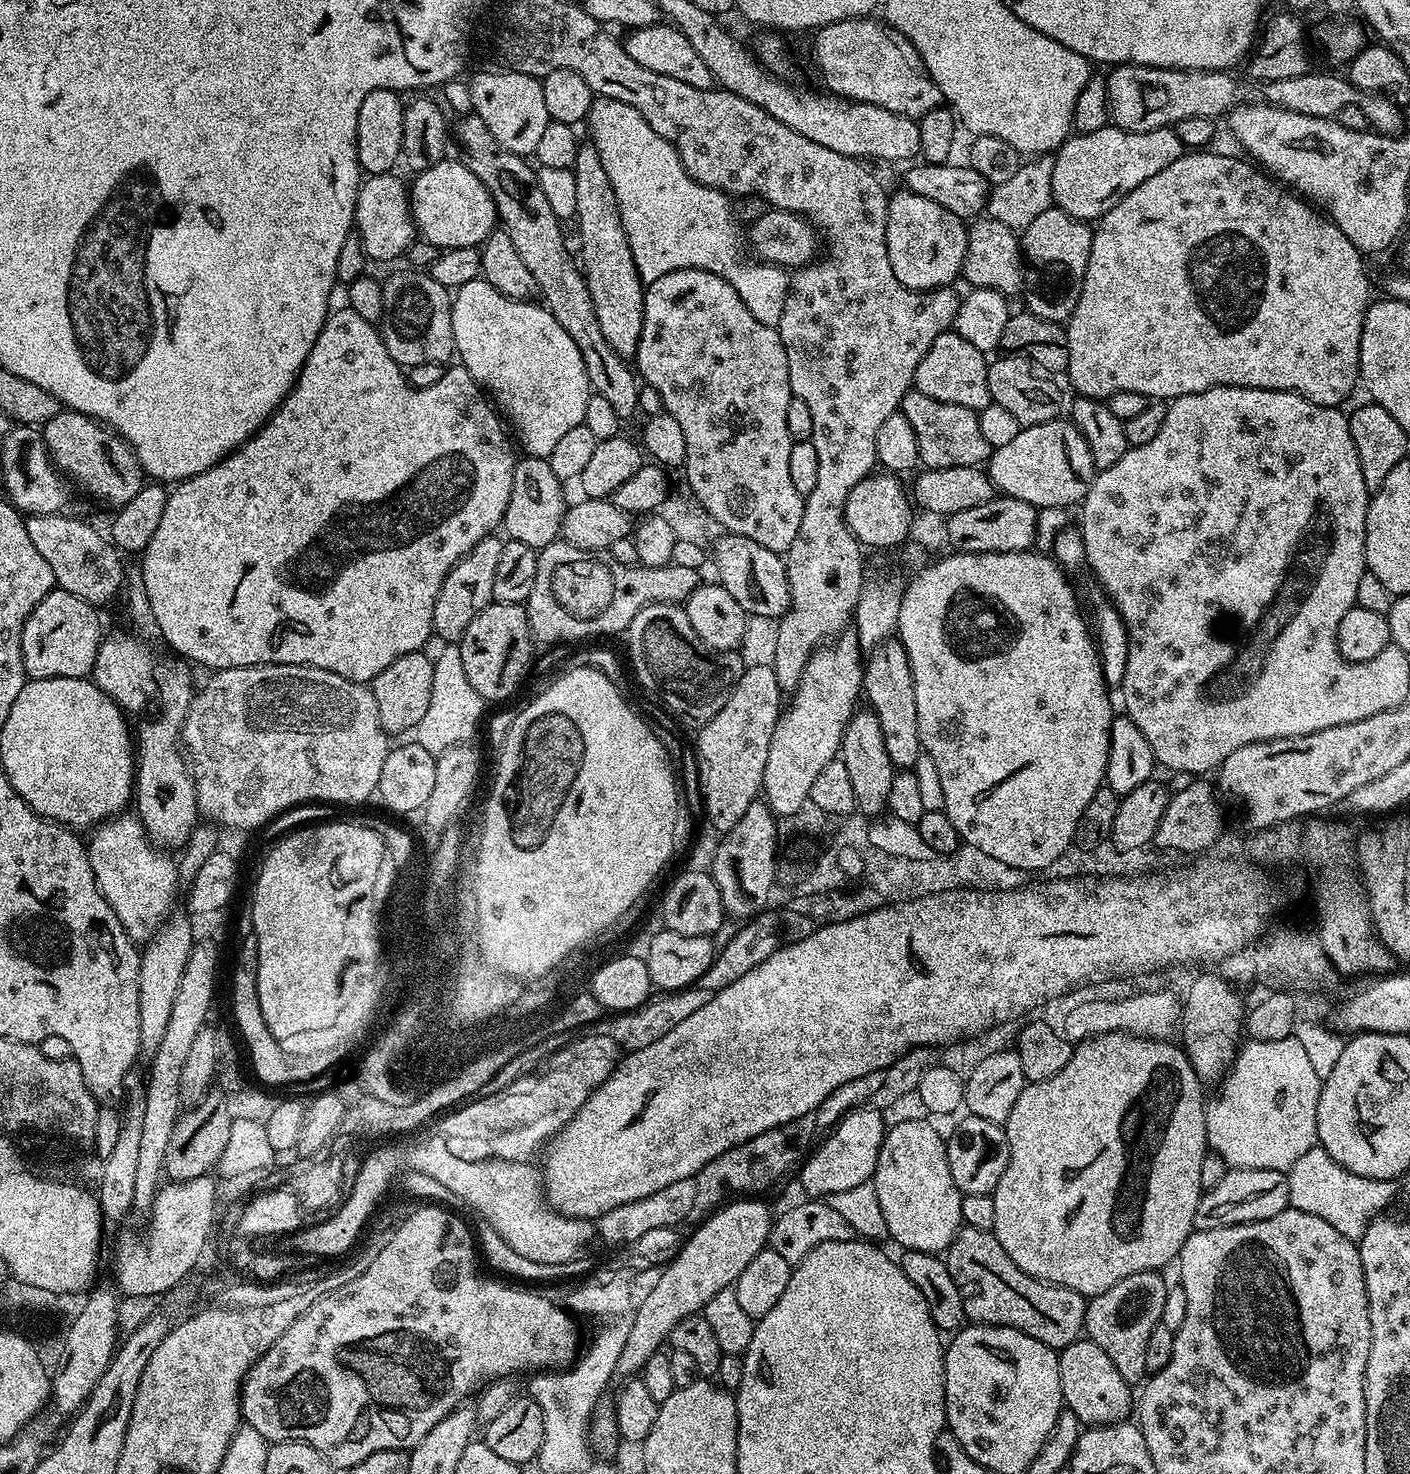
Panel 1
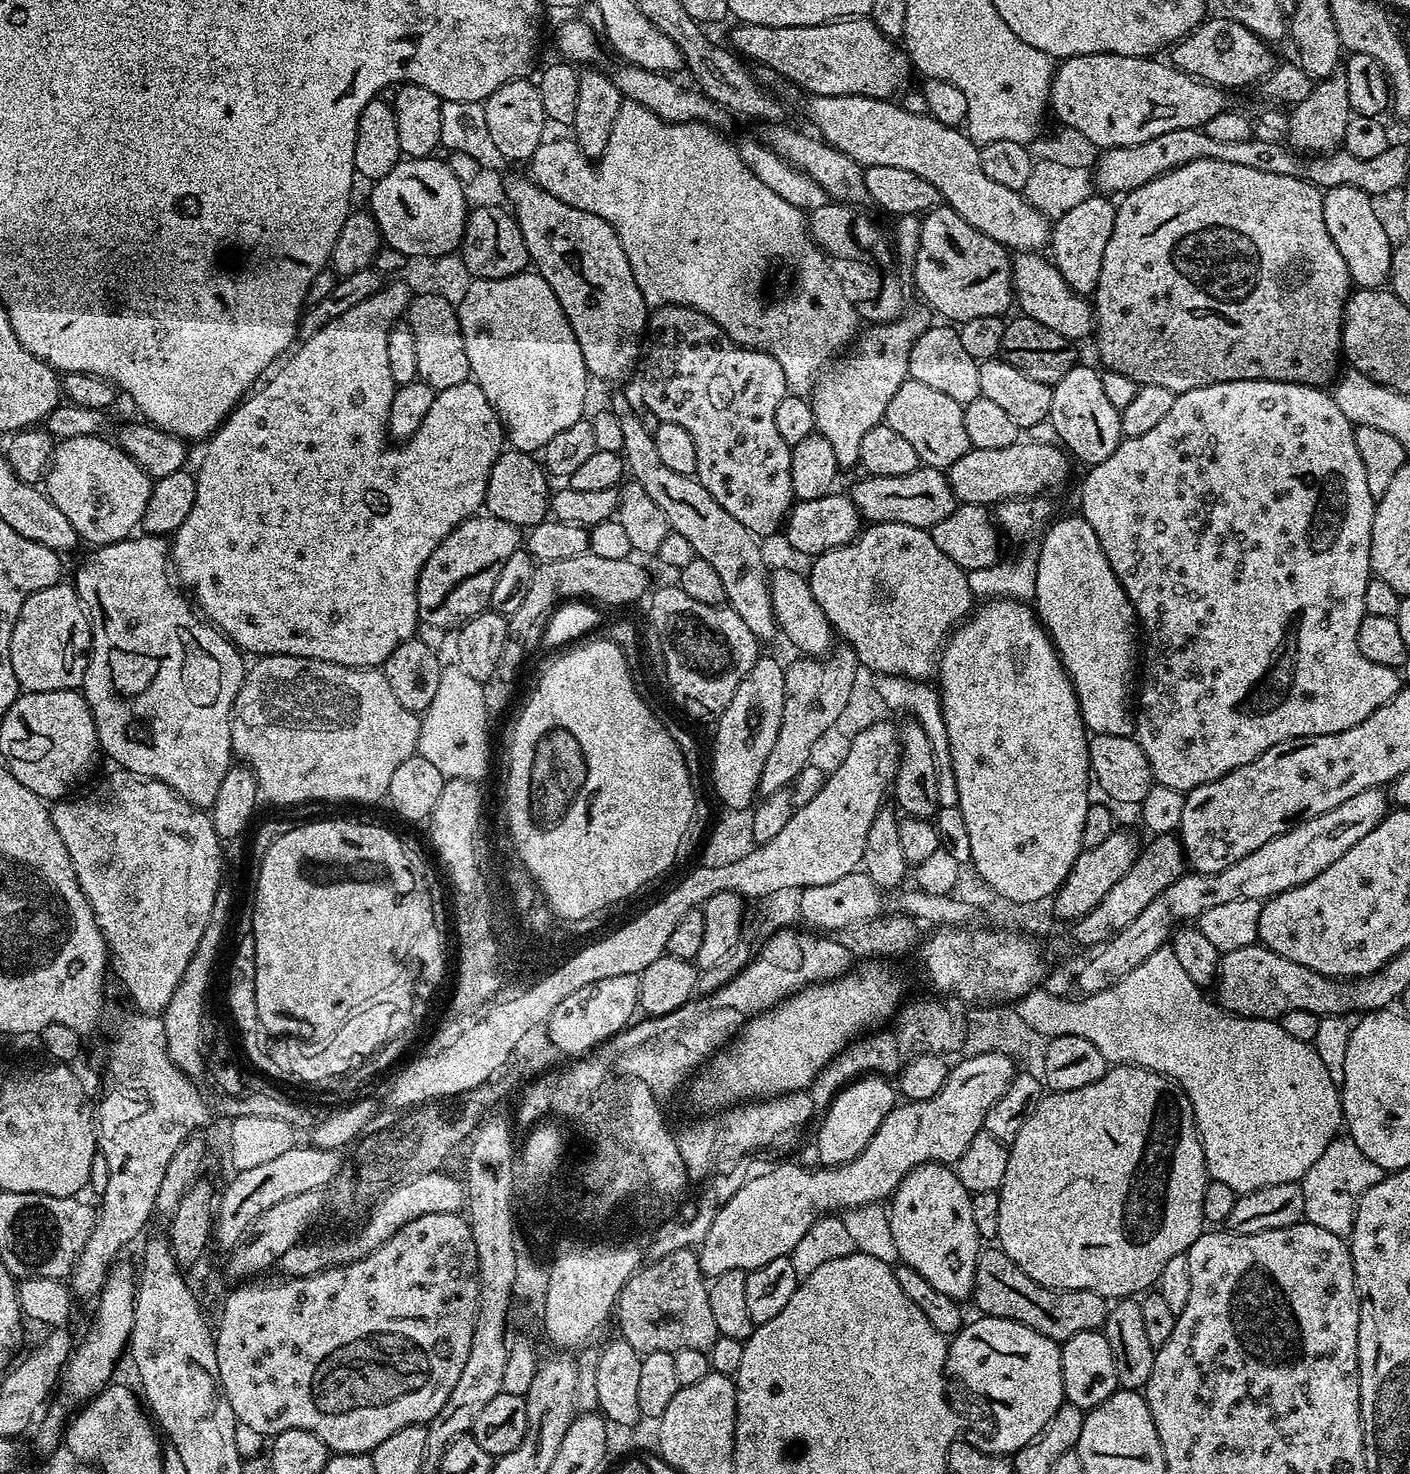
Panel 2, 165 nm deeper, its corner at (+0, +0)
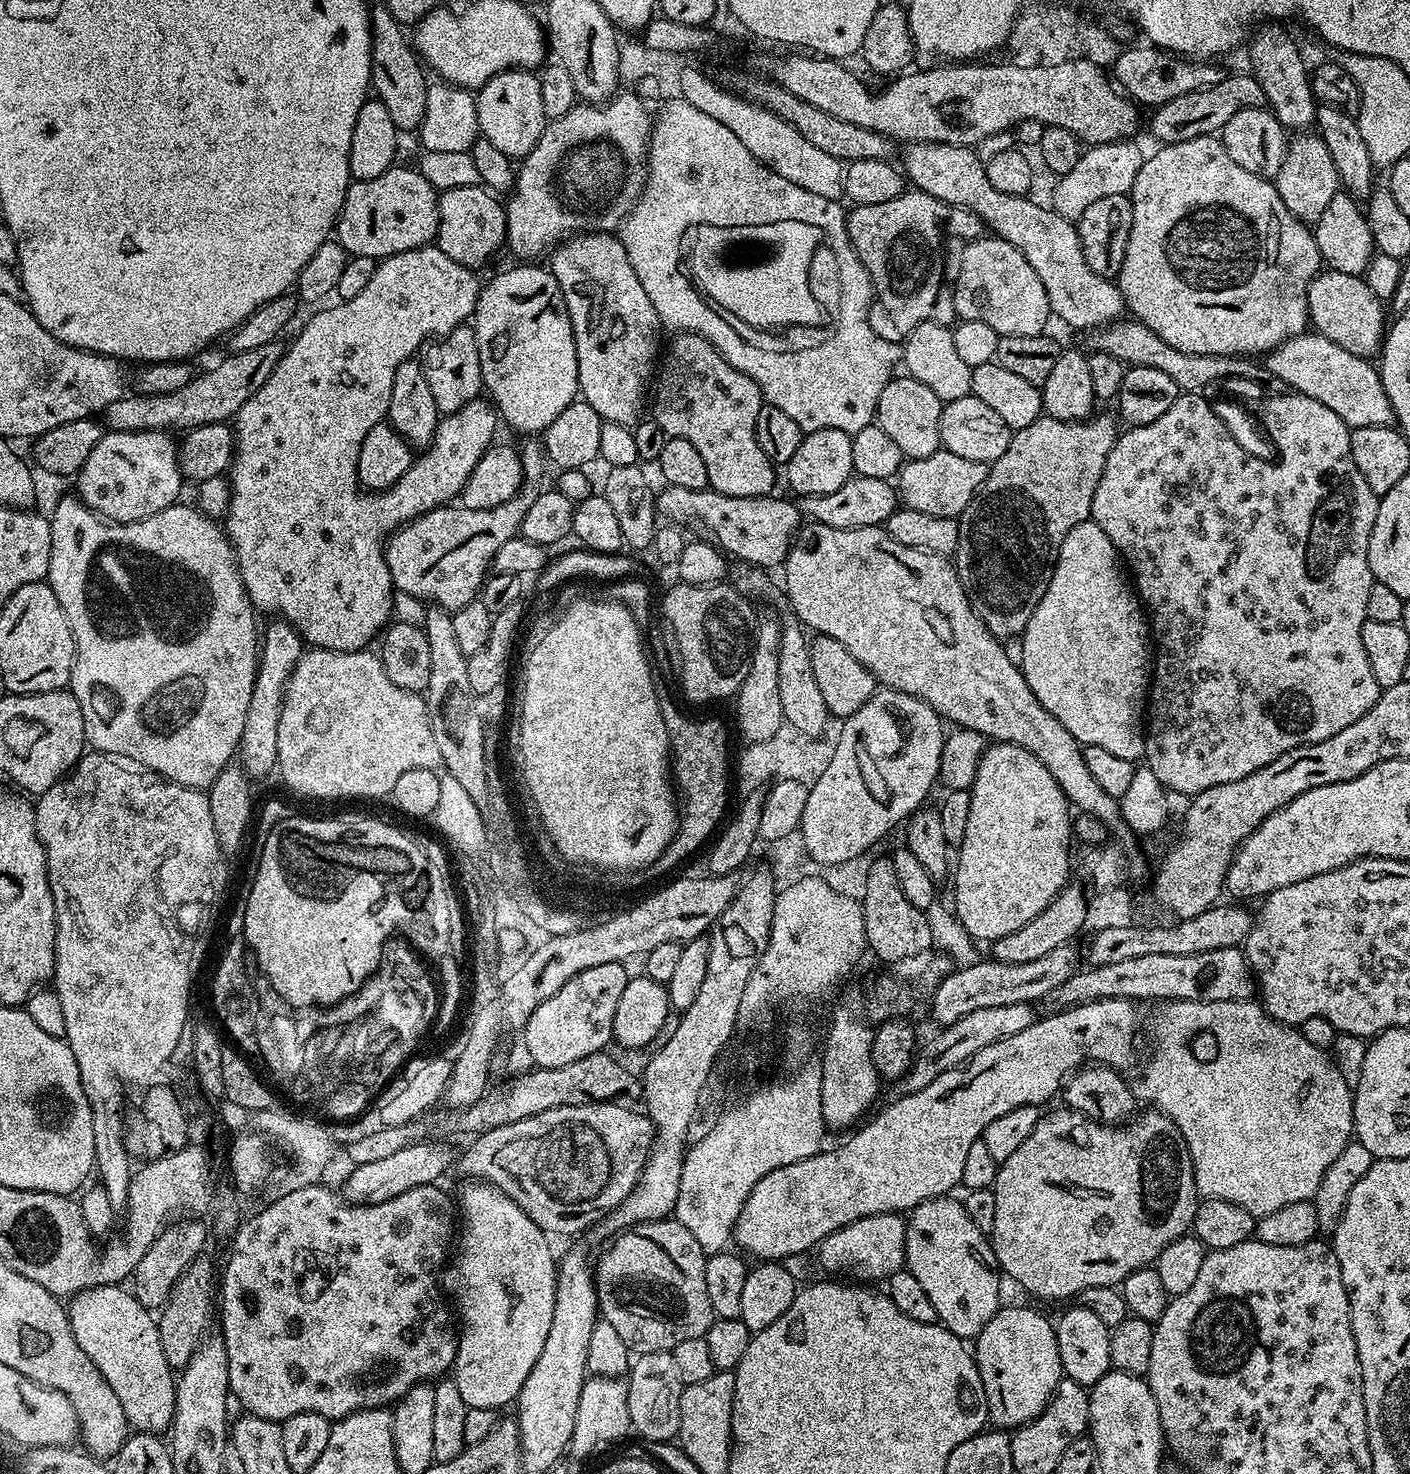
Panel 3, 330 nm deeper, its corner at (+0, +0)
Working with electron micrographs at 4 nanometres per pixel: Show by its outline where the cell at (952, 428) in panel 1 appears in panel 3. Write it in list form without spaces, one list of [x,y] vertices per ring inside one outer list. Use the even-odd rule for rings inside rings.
[[[896,374],[878,397],[874,422],[902,449],[902,454],[908,460],[921,460],[941,451],[938,424],[943,409],[944,404],[934,390],[922,386],[922,382],[910,375]]]

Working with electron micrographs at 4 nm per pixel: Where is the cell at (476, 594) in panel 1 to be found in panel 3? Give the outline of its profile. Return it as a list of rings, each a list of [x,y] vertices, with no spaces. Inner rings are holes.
[[[528,438],[524,448],[519,449],[524,484],[510,498],[510,502],[502,502],[502,506],[494,506],[490,510],[470,510],[463,506],[445,506],[430,510],[424,516],[409,520],[401,528],[397,528],[386,541],[384,557],[390,570],[392,586],[396,592],[405,592],[414,598],[427,602],[429,605],[455,610],[466,606],[471,600],[477,599],[489,575],[494,554],[498,554],[498,546],[510,542],[510,538],[517,536],[522,518],[526,518],[526,510],[534,506],[534,498],[538,498],[542,491],[540,483],[544,480],[544,464],[546,453],[543,443],[536,438]]]

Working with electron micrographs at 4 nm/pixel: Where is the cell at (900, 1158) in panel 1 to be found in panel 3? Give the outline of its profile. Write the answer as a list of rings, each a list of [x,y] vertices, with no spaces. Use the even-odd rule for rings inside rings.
[[[936,1196],[907,1213],[906,1271],[914,1274],[934,1305],[936,1318],[961,1340],[971,1341],[1002,1306],[1002,1273],[989,1237],[966,1214],[959,1199]]]

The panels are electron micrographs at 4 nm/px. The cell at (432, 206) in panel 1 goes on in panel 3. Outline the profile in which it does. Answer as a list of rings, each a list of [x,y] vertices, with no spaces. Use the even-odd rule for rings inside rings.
[[[393,166],[388,171],[378,174],[378,178],[349,183],[348,193],[340,211],[340,219],[337,220],[334,229],[335,239],[340,241],[340,245],[346,249],[349,257],[365,256],[379,262],[385,256],[402,254],[411,248],[422,248],[435,241],[440,201],[438,190],[415,167],[400,167]]]

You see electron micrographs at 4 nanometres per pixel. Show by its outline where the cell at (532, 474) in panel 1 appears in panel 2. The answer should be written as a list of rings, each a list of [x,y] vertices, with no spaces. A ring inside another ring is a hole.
[[[515,450],[501,451],[499,458],[494,462],[494,470],[490,470],[490,482],[486,486],[484,508],[487,515],[498,518],[502,522],[510,522],[515,528],[527,530],[535,524],[540,524],[550,512],[550,477],[541,461],[533,453],[518,452]]]

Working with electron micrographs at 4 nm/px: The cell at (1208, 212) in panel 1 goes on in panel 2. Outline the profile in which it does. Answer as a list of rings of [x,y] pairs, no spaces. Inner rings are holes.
[[[1194,160],[1138,186],[1121,200],[1124,201],[1116,204],[1114,230],[1110,242],[1106,242],[1106,254],[1102,254],[1102,274],[1098,274],[1094,293],[1094,341],[1107,371],[1126,374],[1126,378],[1134,378],[1139,385],[1166,386],[1166,390],[1177,394],[1235,380],[1277,380],[1328,386],[1337,379],[1339,364],[1342,364],[1340,339],[1344,329],[1344,306],[1354,285],[1346,270],[1346,261],[1338,254],[1338,246],[1334,246],[1326,231],[1326,218],[1322,218],[1324,192],[1315,184],[1298,176],[1250,170],[1250,166],[1238,166],[1234,162]]]

